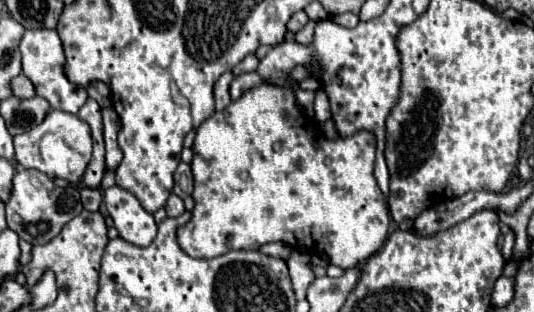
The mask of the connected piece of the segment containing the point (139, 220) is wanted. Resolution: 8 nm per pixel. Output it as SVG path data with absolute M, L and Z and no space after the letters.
M112 186L104 190L104 204L120 238L140 248L152 244L156 238L156 222L152 214L140 206L136 196L118 186Z

